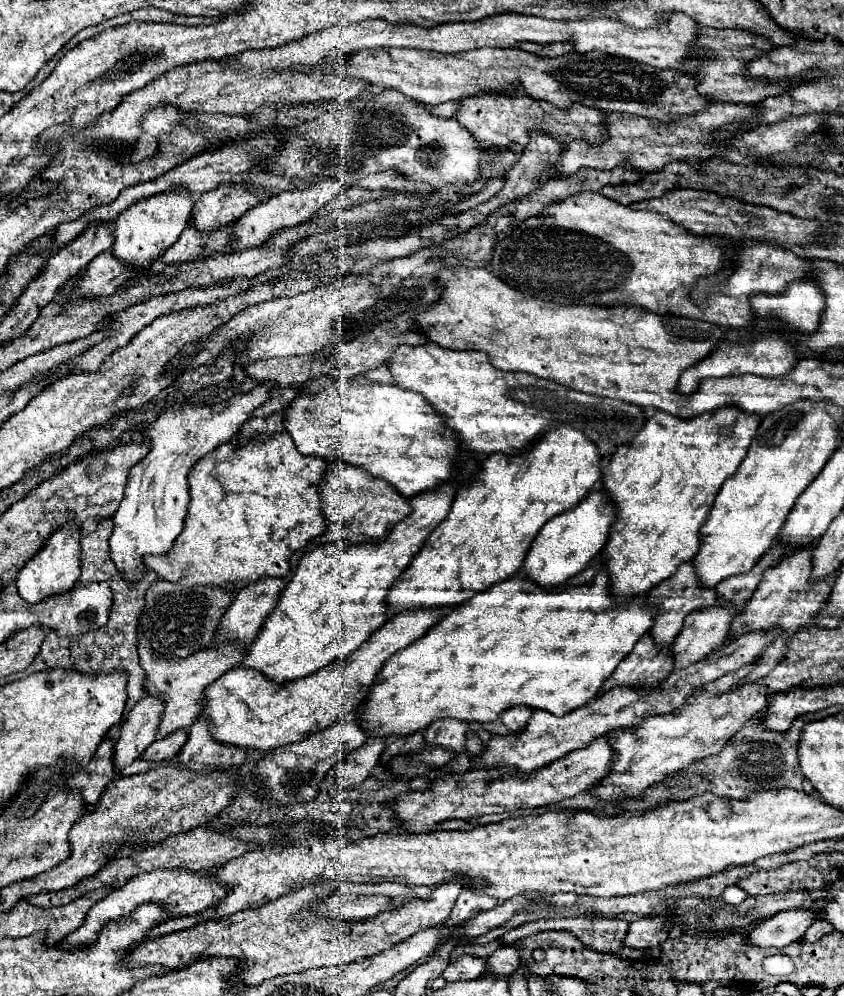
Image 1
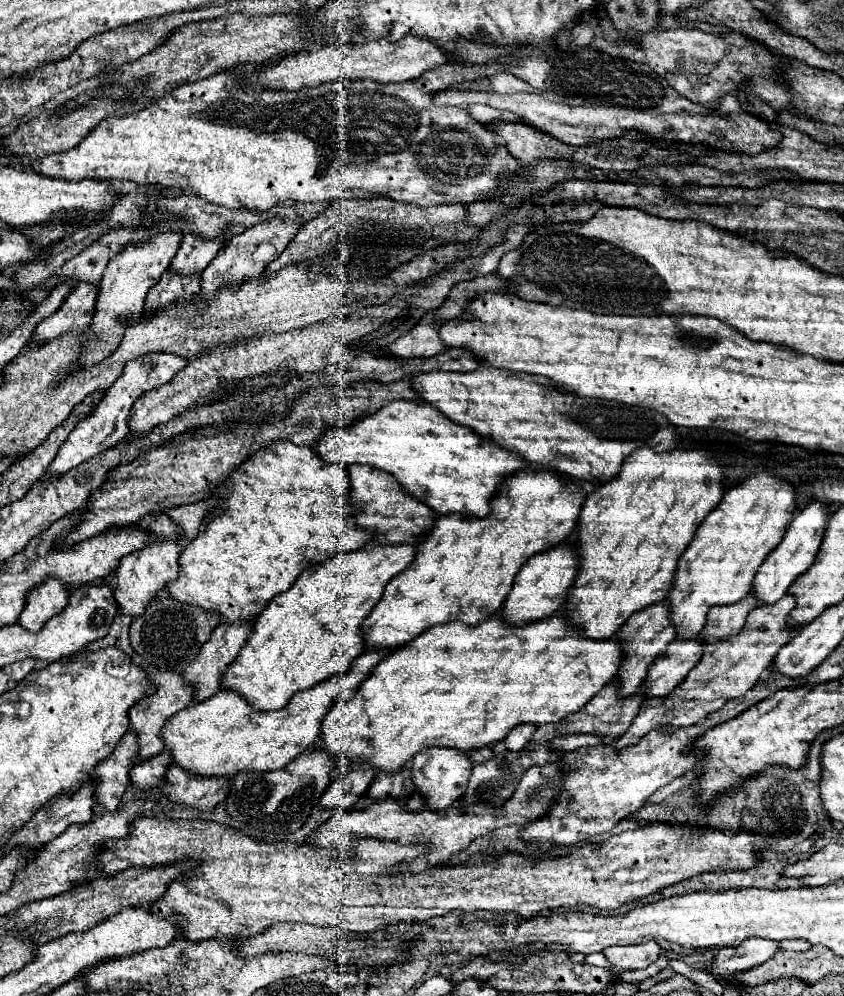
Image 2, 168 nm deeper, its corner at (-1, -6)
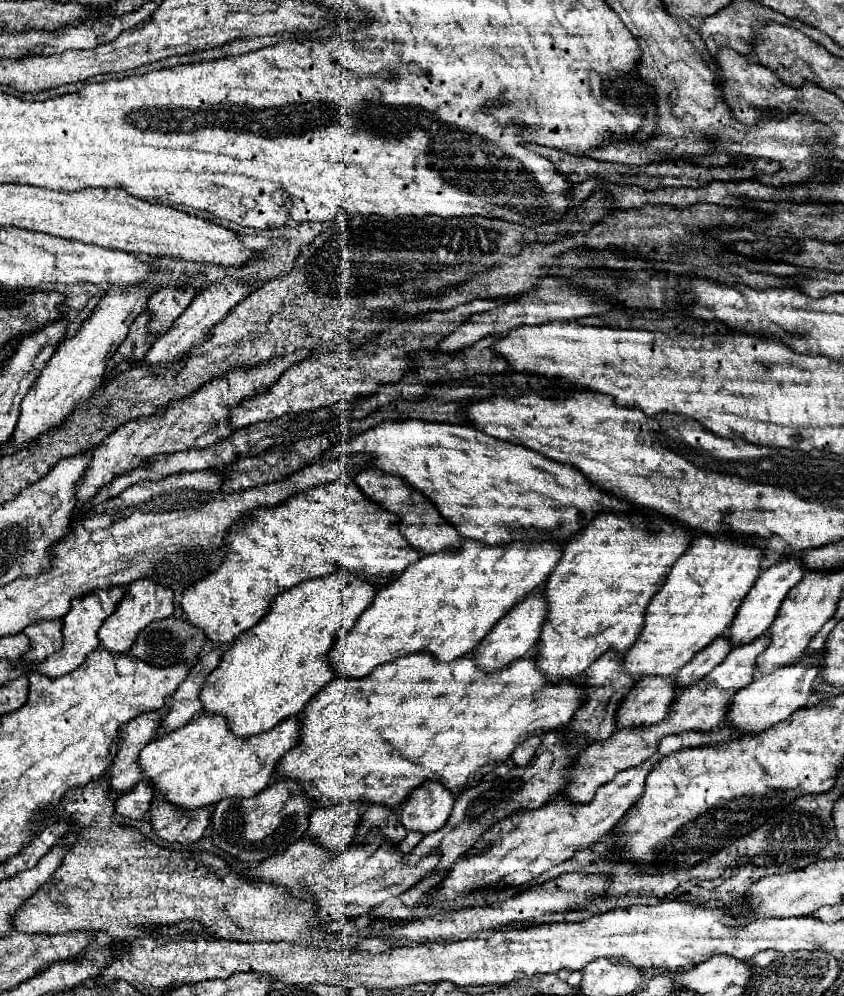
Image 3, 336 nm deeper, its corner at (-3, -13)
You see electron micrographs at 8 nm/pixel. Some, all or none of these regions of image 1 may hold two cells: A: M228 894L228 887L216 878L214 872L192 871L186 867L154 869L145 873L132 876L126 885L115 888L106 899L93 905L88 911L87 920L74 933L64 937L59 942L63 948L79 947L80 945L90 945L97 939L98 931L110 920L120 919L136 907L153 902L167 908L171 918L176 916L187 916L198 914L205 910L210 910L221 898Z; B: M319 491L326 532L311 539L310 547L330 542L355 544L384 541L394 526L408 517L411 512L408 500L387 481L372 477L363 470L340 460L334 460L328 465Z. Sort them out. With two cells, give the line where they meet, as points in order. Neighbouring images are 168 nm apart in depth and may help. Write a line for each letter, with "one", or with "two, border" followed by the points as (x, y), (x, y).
A: one
B: one

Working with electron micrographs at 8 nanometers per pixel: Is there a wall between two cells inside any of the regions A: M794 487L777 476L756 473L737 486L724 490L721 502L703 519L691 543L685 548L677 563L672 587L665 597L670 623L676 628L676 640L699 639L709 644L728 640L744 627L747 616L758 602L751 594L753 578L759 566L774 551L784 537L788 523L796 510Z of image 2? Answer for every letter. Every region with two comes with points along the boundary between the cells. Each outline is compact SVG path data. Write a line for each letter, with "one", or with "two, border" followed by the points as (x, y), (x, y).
A: two, border (750, 592), (731, 605), (715, 605), (706, 614), (706, 621), (696, 637)

